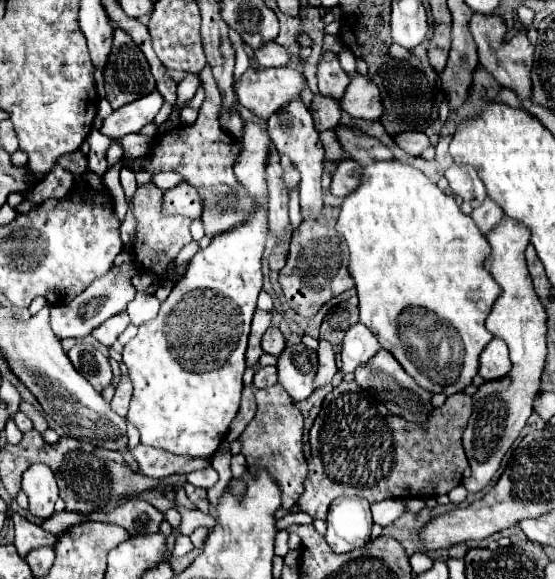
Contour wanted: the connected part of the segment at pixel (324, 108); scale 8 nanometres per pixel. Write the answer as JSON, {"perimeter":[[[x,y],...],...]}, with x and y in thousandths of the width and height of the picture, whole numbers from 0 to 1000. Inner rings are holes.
{"perimeter":[[[568,164],[560,174],[560,199],[568,209],[571,226],[589,226],[607,219],[611,202],[614,202],[614,181],[611,174],[582,164]]]}

